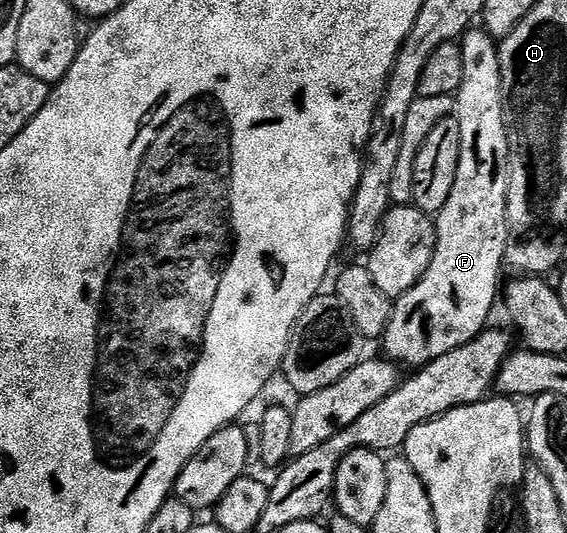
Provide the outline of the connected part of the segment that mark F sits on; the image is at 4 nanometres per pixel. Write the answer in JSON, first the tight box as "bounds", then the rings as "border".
{"bounds":[380,25,510,369],"border":[[[478,25],[471,27],[460,42],[464,57],[464,81],[460,81],[456,96],[456,118],[460,125],[460,165],[456,165],[456,185],[452,185],[448,202],[434,219],[436,245],[432,261],[418,284],[393,300],[394,308],[380,340],[380,346],[386,350],[383,351],[385,358],[409,369],[436,361],[436,357],[452,353],[452,349],[472,341],[480,332],[487,330],[489,323],[486,322],[490,319],[494,298],[500,295],[498,278],[504,272],[506,238],[510,232],[506,224],[508,133],[502,108],[498,43]]]}

